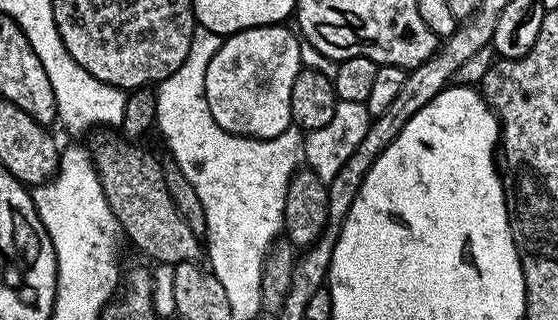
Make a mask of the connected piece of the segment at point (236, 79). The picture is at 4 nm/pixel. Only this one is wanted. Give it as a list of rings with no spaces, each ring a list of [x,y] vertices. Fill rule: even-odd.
[[[266,24],[262,28],[246,28],[223,39],[220,50],[216,50],[216,58],[208,62],[206,97],[212,118],[216,118],[224,130],[237,136],[251,136],[254,140],[267,140],[276,138],[276,134],[291,127],[292,82],[304,67],[300,58],[299,37],[291,32],[282,24]]]

